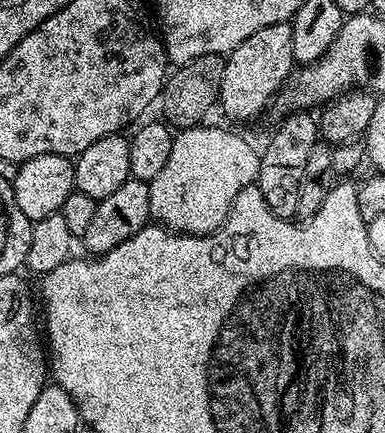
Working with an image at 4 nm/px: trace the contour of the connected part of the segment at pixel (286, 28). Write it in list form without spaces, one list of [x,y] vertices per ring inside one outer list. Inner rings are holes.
[[[289,22],[264,26],[252,38],[244,38],[225,57],[224,78],[220,78],[218,104],[230,120],[254,120],[270,104],[270,99],[281,93],[285,83],[295,71],[292,54],[292,26]]]

